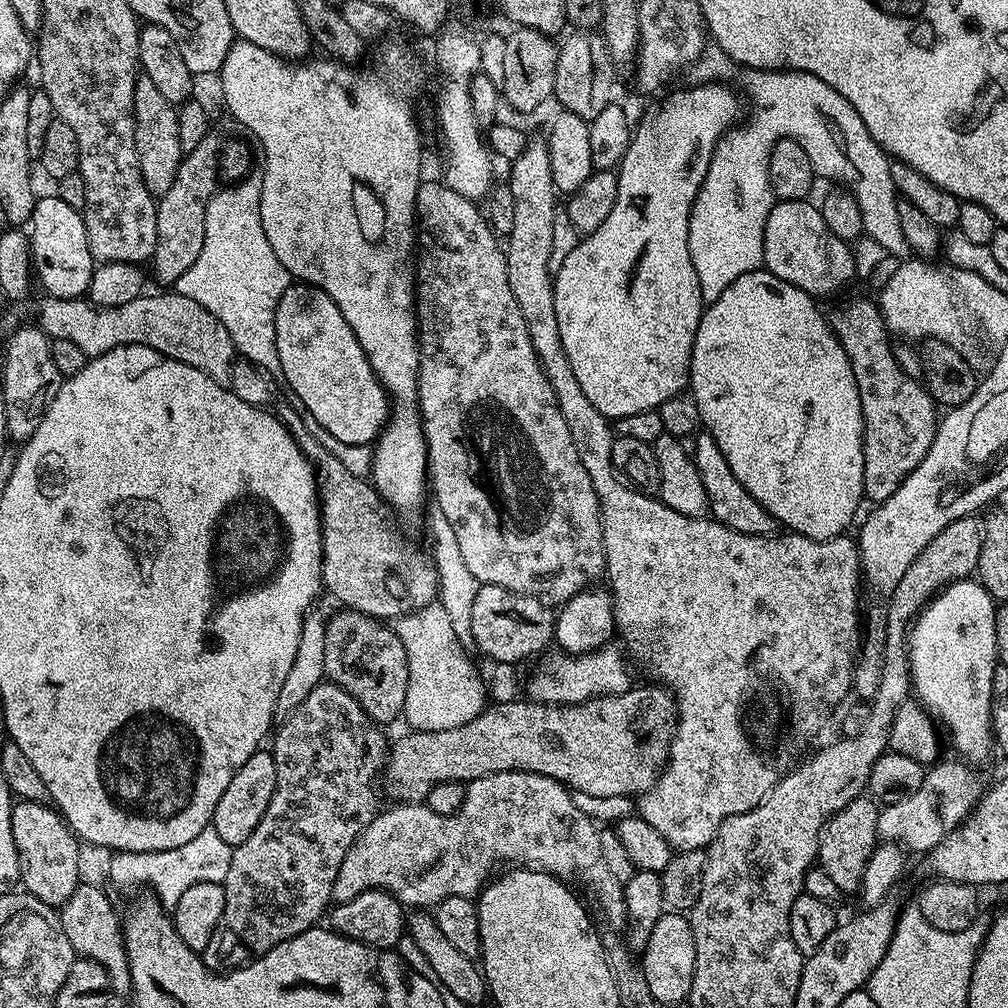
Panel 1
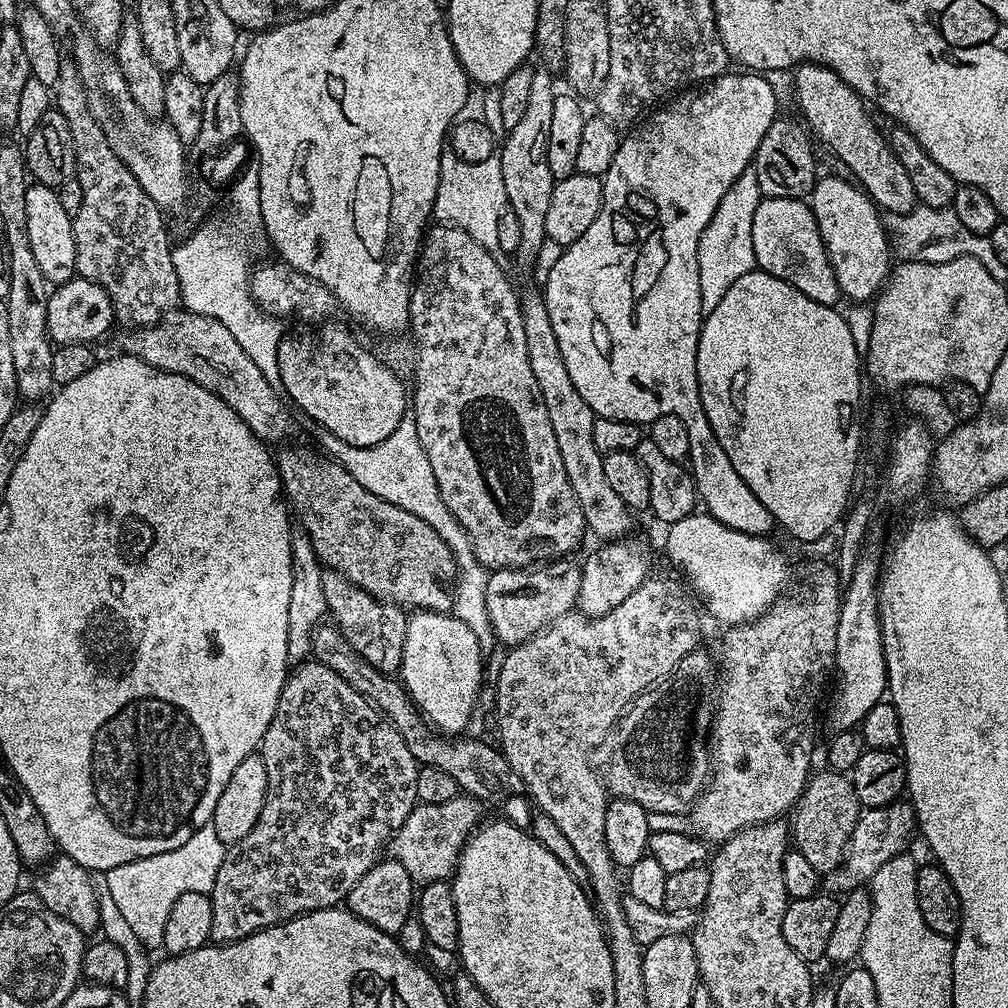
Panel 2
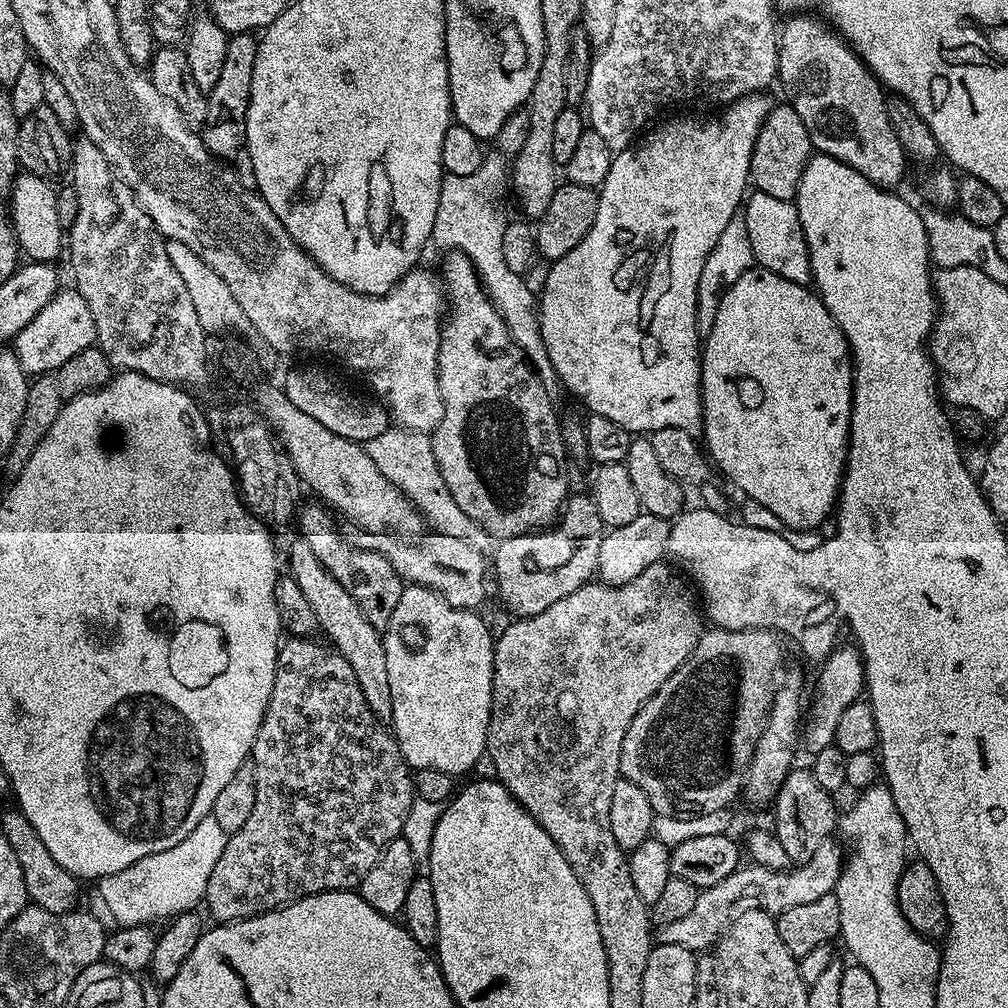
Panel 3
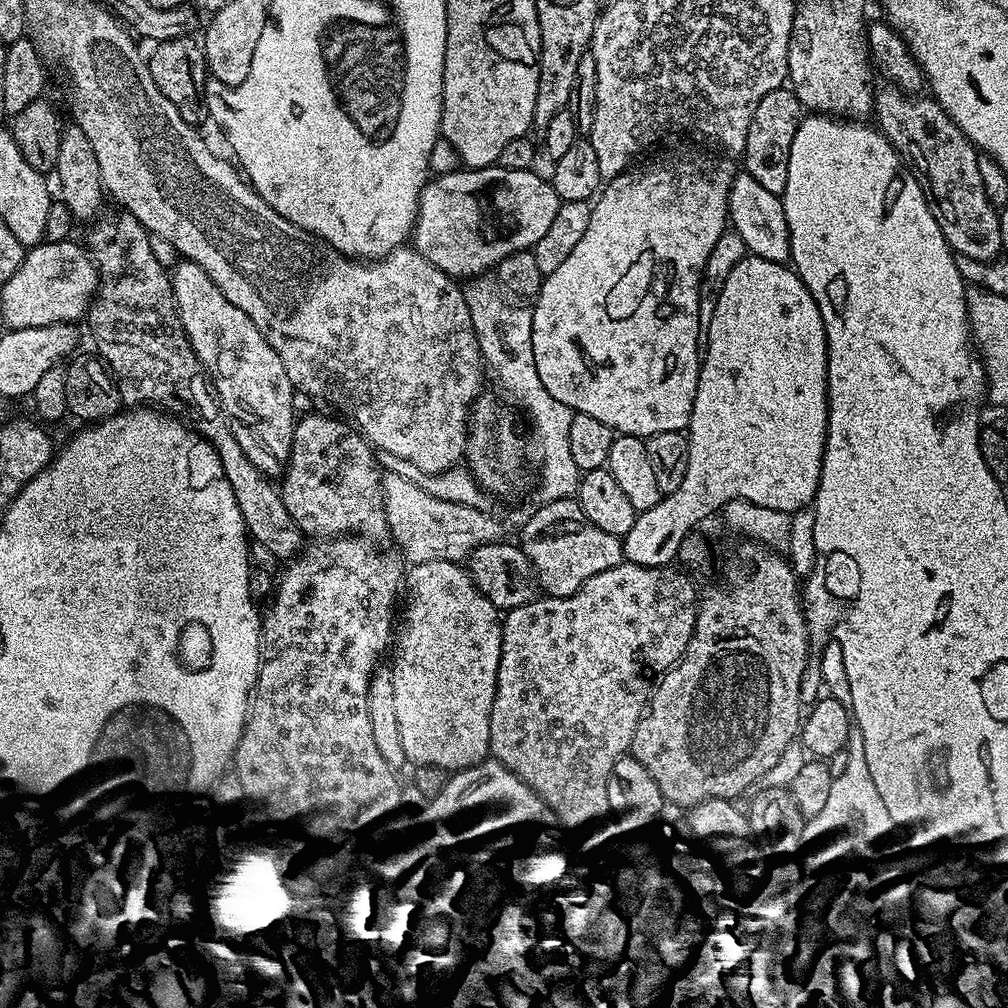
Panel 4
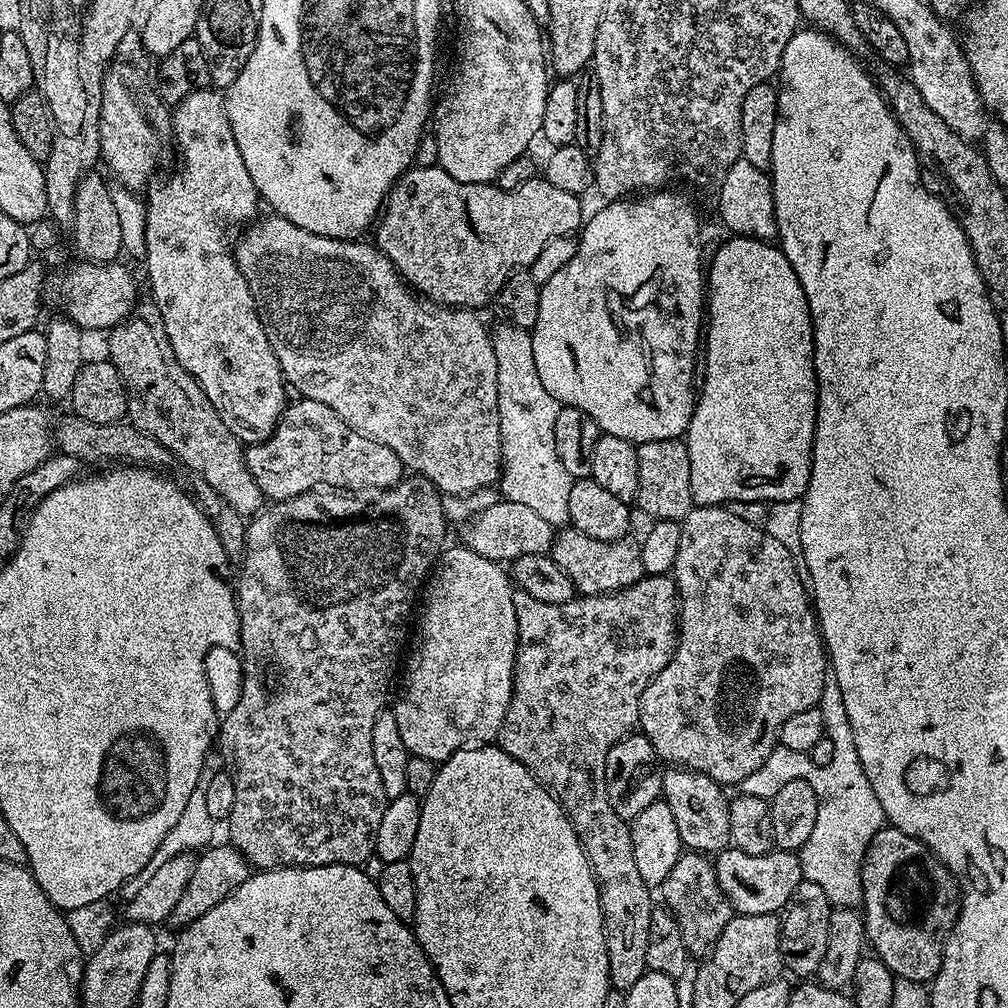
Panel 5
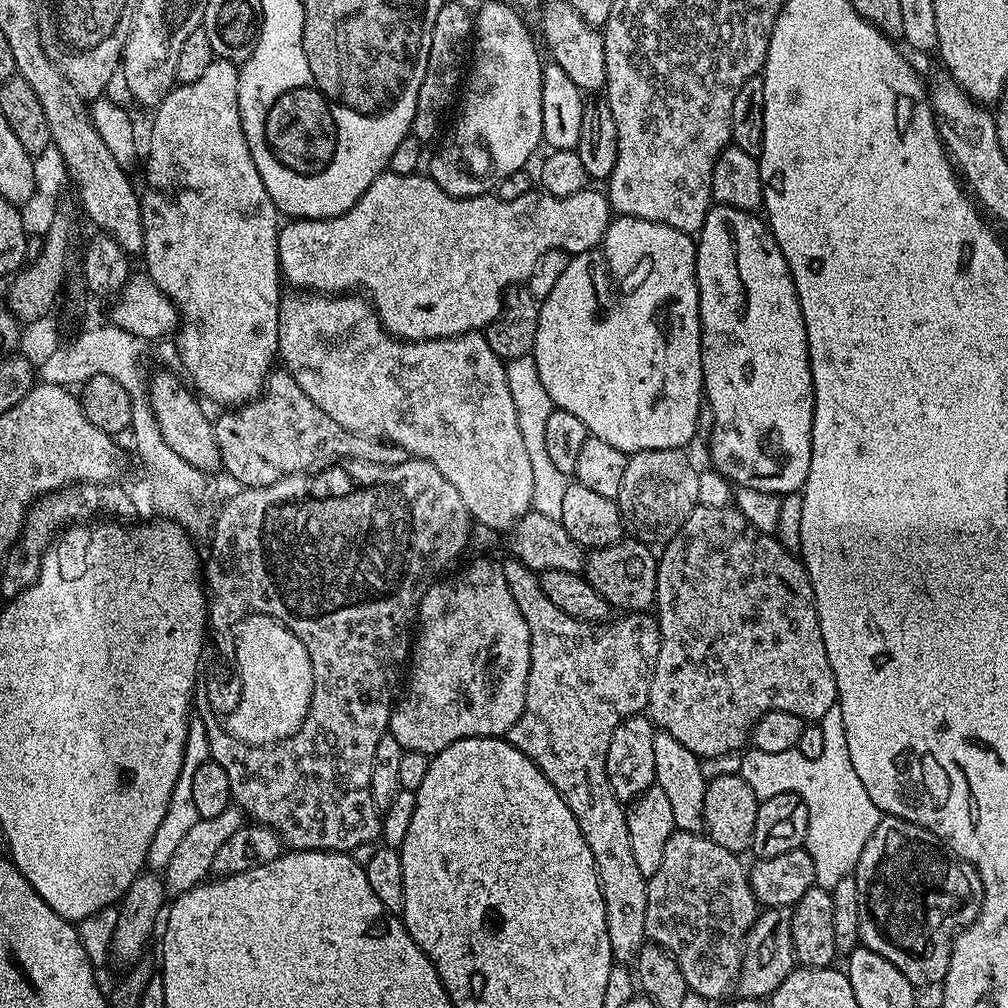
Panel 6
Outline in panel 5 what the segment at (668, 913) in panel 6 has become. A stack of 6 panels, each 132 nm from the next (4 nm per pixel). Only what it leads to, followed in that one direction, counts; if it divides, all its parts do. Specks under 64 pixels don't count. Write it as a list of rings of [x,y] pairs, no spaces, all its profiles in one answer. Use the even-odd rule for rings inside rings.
[[[691,850],[685,851],[674,862],[674,870],[666,877],[658,889],[658,896],[664,899],[663,907],[672,913],[678,922],[678,930],[684,939],[684,947],[693,957],[703,957],[712,951],[718,942],[726,922],[734,915],[732,903],[722,894],[716,877],[716,865],[707,855]]]

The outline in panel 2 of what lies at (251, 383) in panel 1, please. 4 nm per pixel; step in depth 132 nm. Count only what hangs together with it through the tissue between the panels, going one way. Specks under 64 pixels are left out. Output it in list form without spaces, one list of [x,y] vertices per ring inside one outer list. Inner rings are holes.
[[[286,448],[276,456],[281,489],[295,515],[297,512],[301,520],[299,523],[311,538],[311,544],[321,563],[354,582],[354,586],[380,600],[398,604],[405,610],[451,613],[458,579],[456,559],[450,546],[438,538],[438,530],[422,522],[422,518],[414,518],[410,510],[402,510],[402,506],[394,506],[378,498],[378,494],[370,494],[366,486],[358,486],[358,482],[354,482],[352,475],[342,465],[322,458],[300,448]]]

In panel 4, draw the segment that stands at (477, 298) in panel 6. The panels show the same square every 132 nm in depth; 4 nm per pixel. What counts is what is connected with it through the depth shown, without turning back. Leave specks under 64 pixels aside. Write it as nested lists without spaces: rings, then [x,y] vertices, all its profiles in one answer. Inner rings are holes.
[[[464,168],[429,179],[420,195],[420,209],[416,215],[416,227],[410,237],[416,252],[426,258],[438,270],[453,278],[475,278],[495,269],[512,252],[526,252],[536,247],[538,238],[550,230],[554,214],[558,214],[562,201],[536,170],[510,170],[490,168]]]

